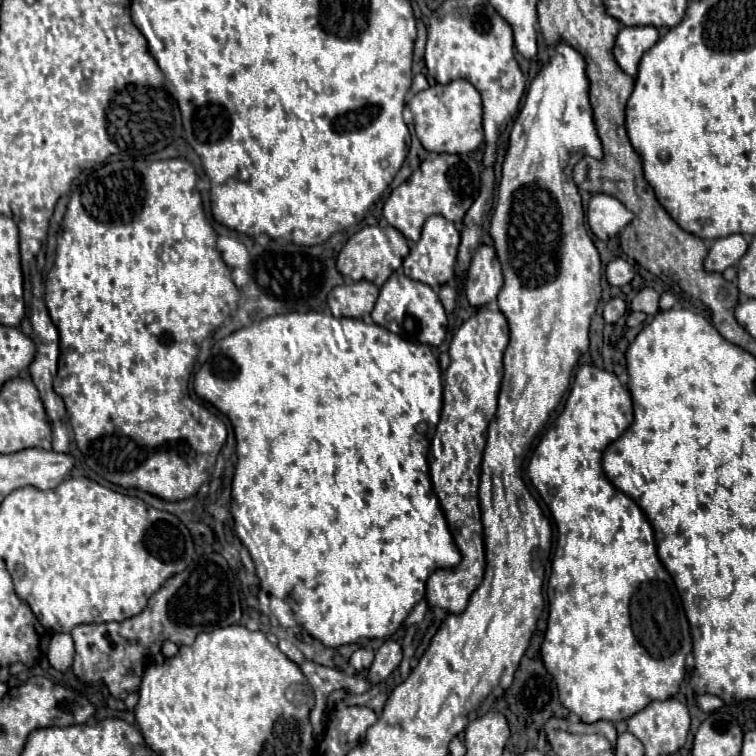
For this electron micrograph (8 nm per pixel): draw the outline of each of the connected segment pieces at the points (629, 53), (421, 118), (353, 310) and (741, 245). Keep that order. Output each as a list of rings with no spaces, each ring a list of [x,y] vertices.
[[[623,27],[615,39],[615,61],[631,77],[637,75],[637,65],[647,49],[655,45],[659,33],[655,27]]]
[[[455,79],[447,85],[431,85],[419,91],[411,101],[415,133],[421,145],[433,153],[471,153],[483,143],[483,105],[479,91],[465,79]]]
[[[357,281],[353,285],[341,285],[333,287],[327,303],[335,317],[367,317],[377,301],[379,287],[371,281]]]
[[[743,235],[721,237],[709,249],[709,255],[707,255],[705,263],[703,263],[705,271],[723,273],[727,267],[737,265],[745,251],[747,251],[747,241],[743,239]]]

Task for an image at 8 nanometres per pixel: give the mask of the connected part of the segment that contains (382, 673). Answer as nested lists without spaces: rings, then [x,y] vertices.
[[[393,639],[385,641],[375,653],[375,661],[373,661],[371,669],[367,671],[367,681],[371,685],[379,685],[381,681],[385,681],[399,667],[401,657],[403,657],[401,645]]]

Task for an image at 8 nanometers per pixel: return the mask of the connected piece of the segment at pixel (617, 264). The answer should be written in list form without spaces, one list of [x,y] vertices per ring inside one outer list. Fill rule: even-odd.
[[[619,257],[613,259],[611,263],[608,263],[605,269],[607,281],[609,281],[611,285],[615,285],[615,287],[623,287],[623,285],[631,283],[633,275],[635,275],[635,267],[629,265],[627,261],[619,259]]]

